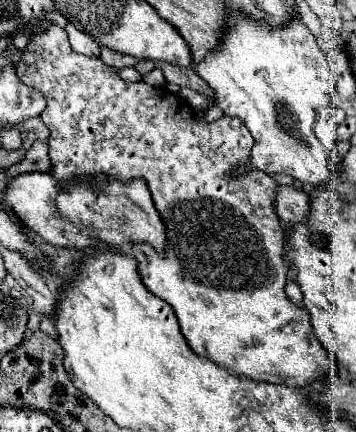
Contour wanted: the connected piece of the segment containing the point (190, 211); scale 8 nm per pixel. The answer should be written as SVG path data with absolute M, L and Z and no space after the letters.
M50 26L44 34L40 36L32 36L24 54L22 54L22 60L16 64L16 76L36 88L38 92L44 94L46 98L46 108L44 112L40 114L40 118L44 120L44 124L48 126L50 130L50 138L48 138L48 146L50 146L50 160L52 160L52 176L60 178L60 180L72 180L72 178L86 178L86 180L92 180L94 176L106 176L106 178L114 178L114 180L120 180L120 182L128 182L132 178L138 178L142 176L148 186L150 186L150 192L152 192L152 198L154 198L154 204L166 224L166 236L168 236L168 246L164 250L164 258L156 254L156 250L148 244L134 244L132 246L132 252L138 260L138 270L140 270L140 276L142 276L142 282L148 286L148 290L156 296L160 296L162 300L166 300L172 308L174 308L174 314L180 322L180 330L184 334L184 338L188 340L190 348L196 352L196 354L202 354L204 358L208 360L214 360L218 366L224 366L226 370L234 372L236 376L246 376L250 380L256 380L256 382L268 382L268 384L282 384L282 386L300 386L300 388L306 388L314 382L324 382L332 376L338 376L340 368L338 368L338 362L330 356L330 352L318 342L318 338L314 336L314 330L312 330L312 324L310 324L310 314L306 308L302 306L296 306L284 292L284 286L286 286L286 276L288 276L288 270L290 270L290 262L284 258L286 256L286 232L282 228L282 222L274 210L274 196L278 192L278 184L274 182L274 178L266 172L260 172L260 170L250 170L242 176L236 176L236 178L228 178L228 170L234 168L234 166L242 166L248 162L248 156L250 156L250 148L254 144L254 138L250 136L248 128L244 126L244 122L236 116L222 116L214 122L200 122L194 118L194 110L190 108L188 102L184 102L180 96L172 94L166 90L166 86L150 86L146 82L126 82L118 76L118 70L116 68L110 68L106 66L100 58L88 58L88 56L82 56L78 52L72 50L70 42L68 42L68 34L60 28L60 26Z

